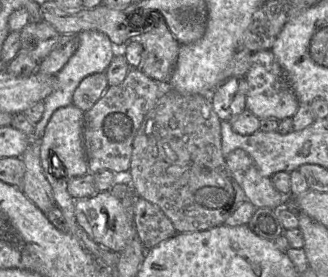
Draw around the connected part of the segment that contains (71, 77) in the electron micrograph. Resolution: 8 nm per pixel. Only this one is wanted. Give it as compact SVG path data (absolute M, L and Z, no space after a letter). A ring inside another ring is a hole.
M83 31L78 34L80 44L77 51L69 59L62 70L55 75L55 88L44 100L44 113L41 120L35 125L32 142L39 142L45 133L45 129L53 116L60 108L72 105L73 95L80 83L87 77L96 73L105 73L112 62L113 57L123 51L123 48L116 48L111 40L99 31Z

